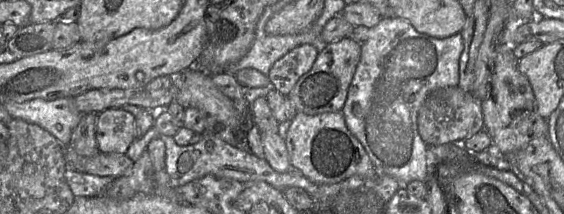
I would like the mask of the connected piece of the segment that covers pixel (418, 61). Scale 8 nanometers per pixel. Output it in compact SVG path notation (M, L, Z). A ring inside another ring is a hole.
M394 16L392 18L382 18L381 21L374 27L370 28L369 38L361 44L361 57L357 65L356 72L350 84L347 100L342 109L346 124L351 133L361 142L367 151L373 165L378 171L378 174L385 174L395 178L402 186L406 186L411 181L423 181L430 176L430 169L432 167L429 156L429 147L421 138L418 125L417 116L421 105L426 96L433 90L449 86L457 86L459 81L459 59L463 51L462 34L457 33L445 38L432 37L417 31L414 26L407 20Z

